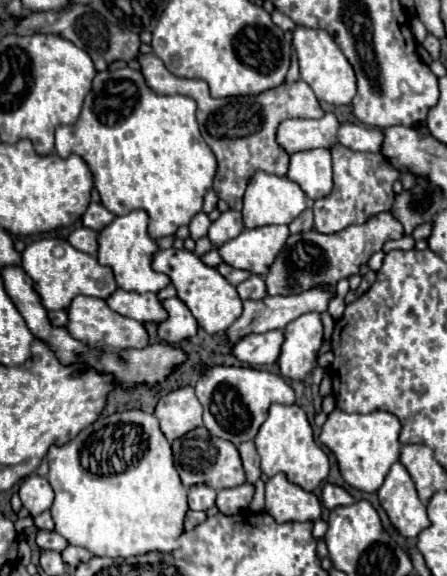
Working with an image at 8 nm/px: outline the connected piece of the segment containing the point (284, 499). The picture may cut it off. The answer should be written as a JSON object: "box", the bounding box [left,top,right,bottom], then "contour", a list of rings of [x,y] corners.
{"box":[266,474,320,522],"contour":[[[284,474],[266,482],[266,508],[276,522],[308,522],[320,518],[320,502],[312,492],[290,484]]]}

